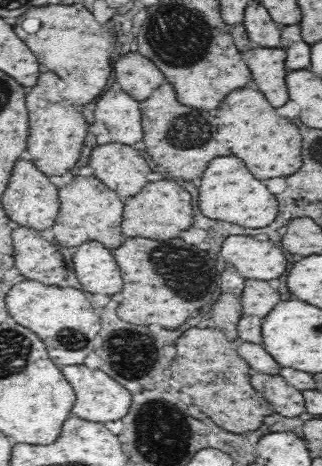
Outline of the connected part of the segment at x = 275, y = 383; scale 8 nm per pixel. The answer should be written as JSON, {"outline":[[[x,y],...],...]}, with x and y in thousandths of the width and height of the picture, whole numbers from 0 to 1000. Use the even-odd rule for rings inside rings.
{"outline":[[[786,803],[780,824],[848,871],[854,884],[904,895],[922,895],[950,884],[935,839],[898,828],[873,807]]]}

